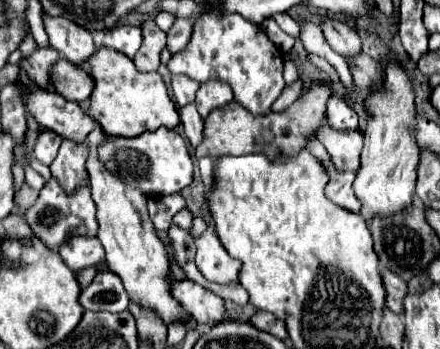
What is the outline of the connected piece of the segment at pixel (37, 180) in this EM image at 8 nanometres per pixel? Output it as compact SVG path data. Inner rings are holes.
M30 163L24 165L24 173L26 173L26 183L28 183L32 189L40 191L40 189L44 187L44 177L42 177L40 173L36 173L36 171L30 167Z

